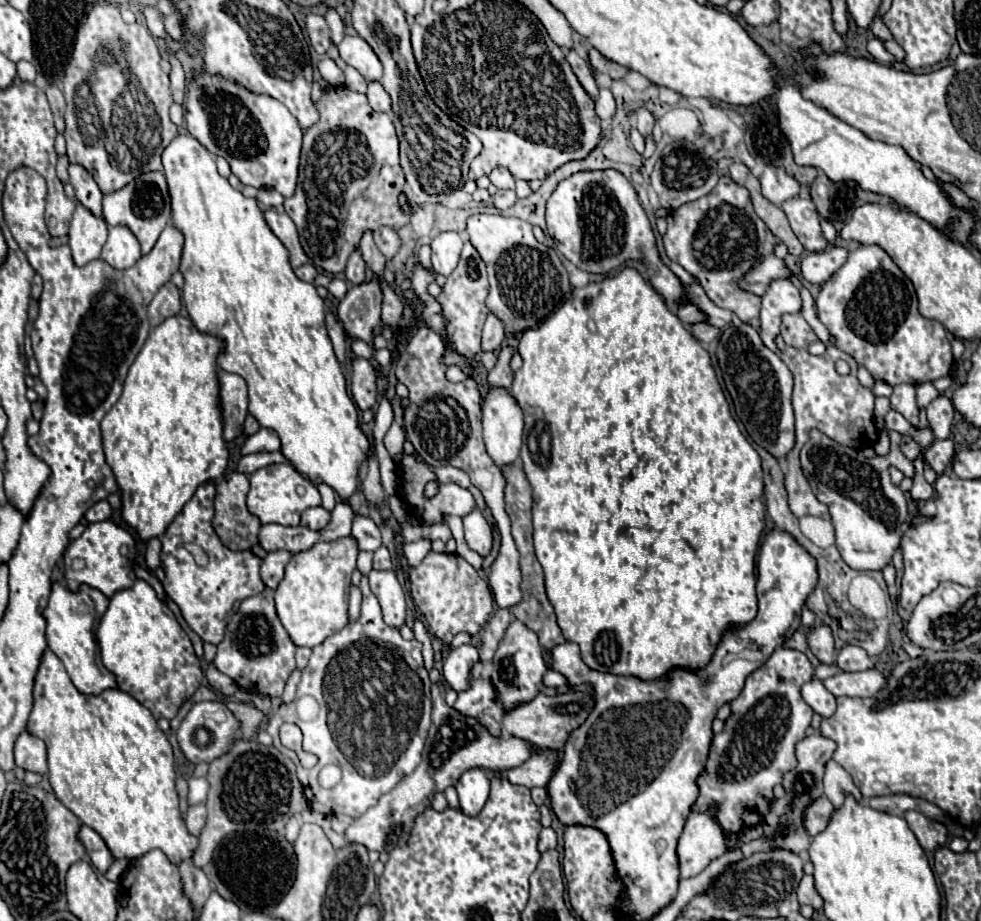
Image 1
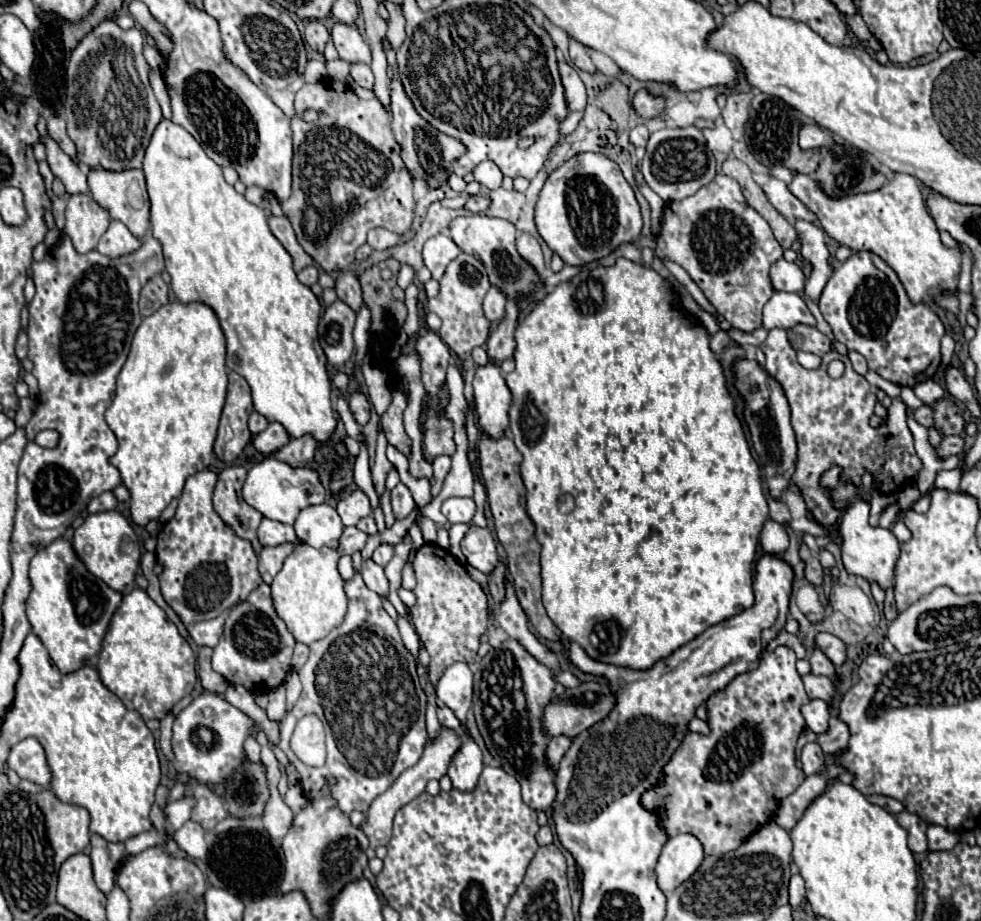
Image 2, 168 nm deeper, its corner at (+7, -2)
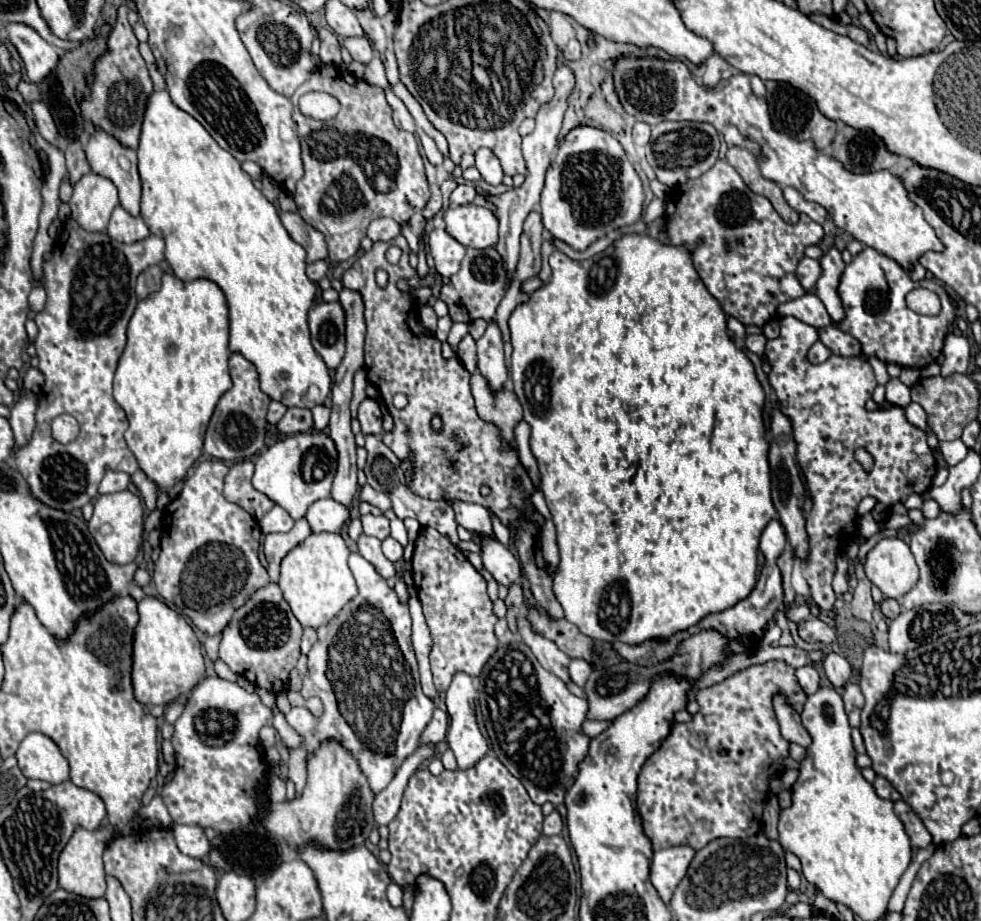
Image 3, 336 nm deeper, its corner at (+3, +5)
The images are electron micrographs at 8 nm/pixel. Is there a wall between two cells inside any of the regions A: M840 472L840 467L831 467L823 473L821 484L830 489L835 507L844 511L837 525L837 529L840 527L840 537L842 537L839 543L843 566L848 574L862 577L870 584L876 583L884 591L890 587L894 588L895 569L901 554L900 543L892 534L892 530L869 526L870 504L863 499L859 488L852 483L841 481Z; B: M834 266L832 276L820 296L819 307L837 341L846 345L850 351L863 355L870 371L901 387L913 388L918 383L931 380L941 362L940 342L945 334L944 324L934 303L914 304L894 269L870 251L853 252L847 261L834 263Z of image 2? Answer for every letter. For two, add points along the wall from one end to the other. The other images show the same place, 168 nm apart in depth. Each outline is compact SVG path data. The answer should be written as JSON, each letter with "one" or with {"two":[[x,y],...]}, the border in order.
{"A":"one","B":"one"}

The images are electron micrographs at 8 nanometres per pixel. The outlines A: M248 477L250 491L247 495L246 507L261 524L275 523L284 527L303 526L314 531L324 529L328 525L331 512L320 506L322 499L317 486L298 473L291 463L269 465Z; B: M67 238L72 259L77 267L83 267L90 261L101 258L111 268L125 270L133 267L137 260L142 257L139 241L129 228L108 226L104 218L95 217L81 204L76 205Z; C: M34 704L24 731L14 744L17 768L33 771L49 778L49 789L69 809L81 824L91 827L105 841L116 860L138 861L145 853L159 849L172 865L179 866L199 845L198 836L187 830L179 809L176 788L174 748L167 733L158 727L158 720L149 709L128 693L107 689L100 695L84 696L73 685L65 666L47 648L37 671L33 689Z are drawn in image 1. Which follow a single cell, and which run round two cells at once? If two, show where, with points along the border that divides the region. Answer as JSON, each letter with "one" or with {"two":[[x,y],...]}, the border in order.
{"A":{"two":[[319,506],[307,508],[299,516],[300,525]]},"B":{"two":[[108,226],[107,237],[100,251],[100,257]]},"C":{"two":[[25,728],[44,743],[47,761],[46,775]]}}

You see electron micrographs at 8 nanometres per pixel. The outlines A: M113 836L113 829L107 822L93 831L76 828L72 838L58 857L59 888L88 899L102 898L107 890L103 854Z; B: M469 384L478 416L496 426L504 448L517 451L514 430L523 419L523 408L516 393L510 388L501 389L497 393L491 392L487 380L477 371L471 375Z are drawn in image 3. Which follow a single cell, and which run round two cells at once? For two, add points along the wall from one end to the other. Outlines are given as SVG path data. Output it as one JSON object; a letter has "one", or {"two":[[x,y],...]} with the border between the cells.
{"A":"one","B":"one"}

